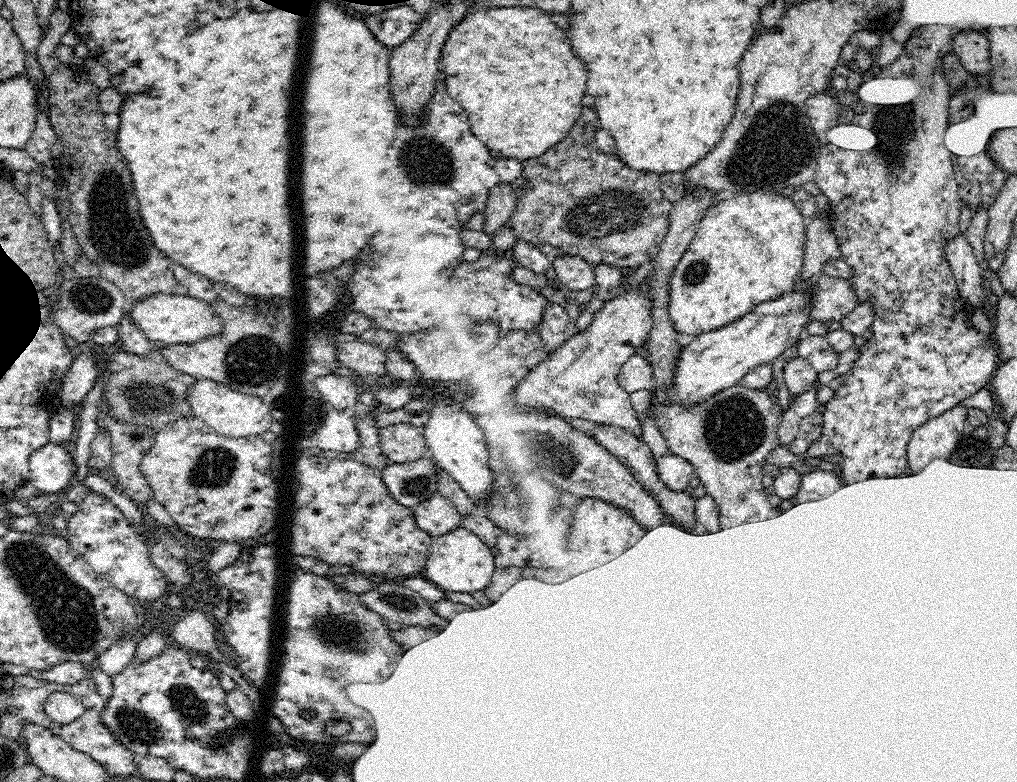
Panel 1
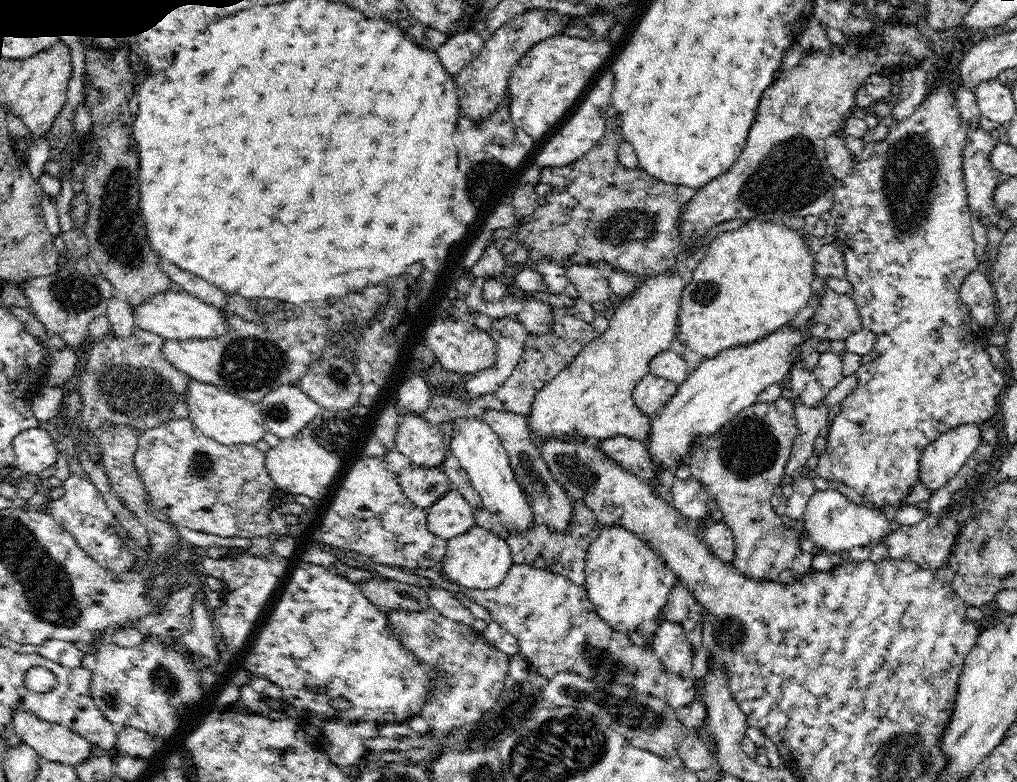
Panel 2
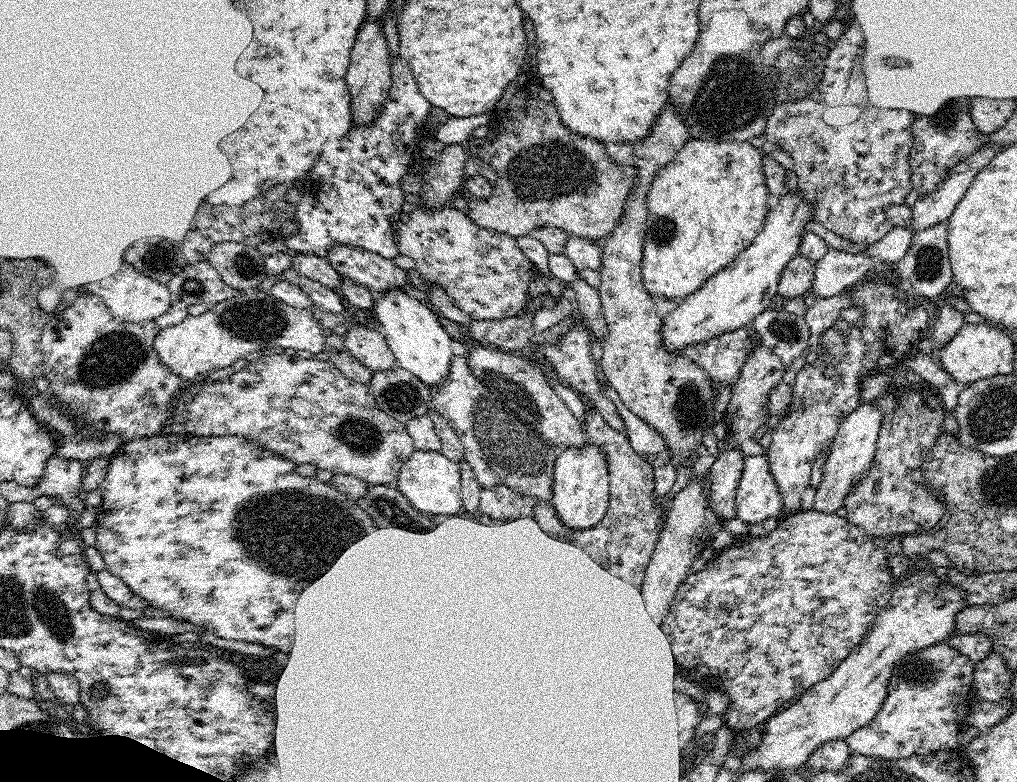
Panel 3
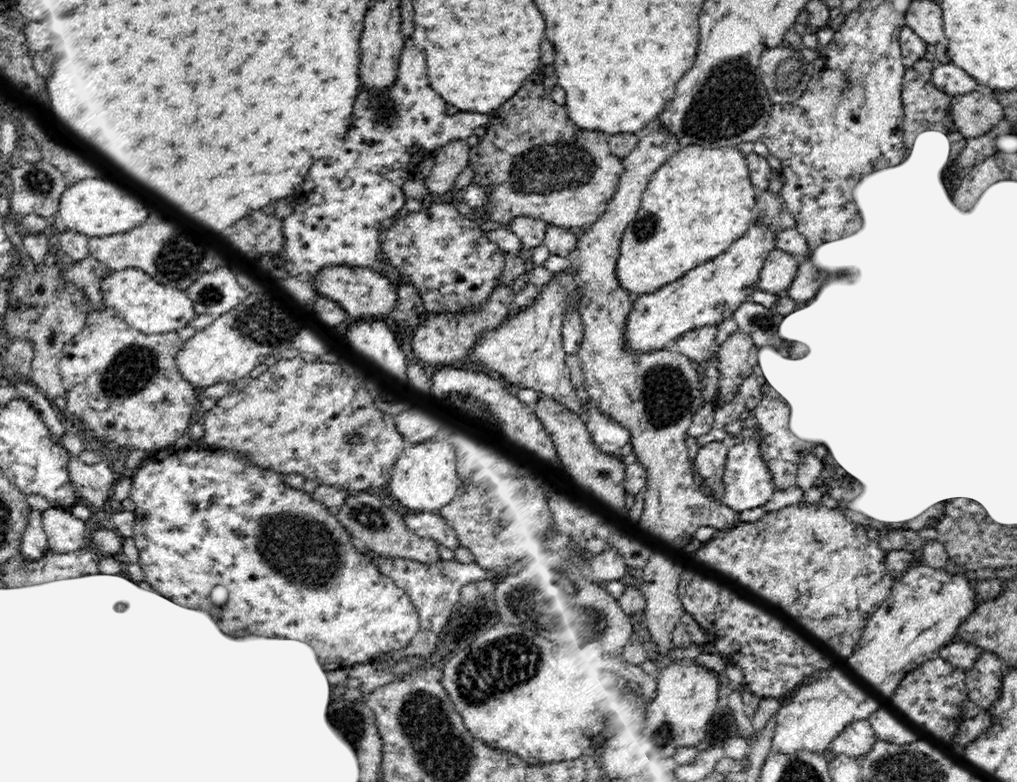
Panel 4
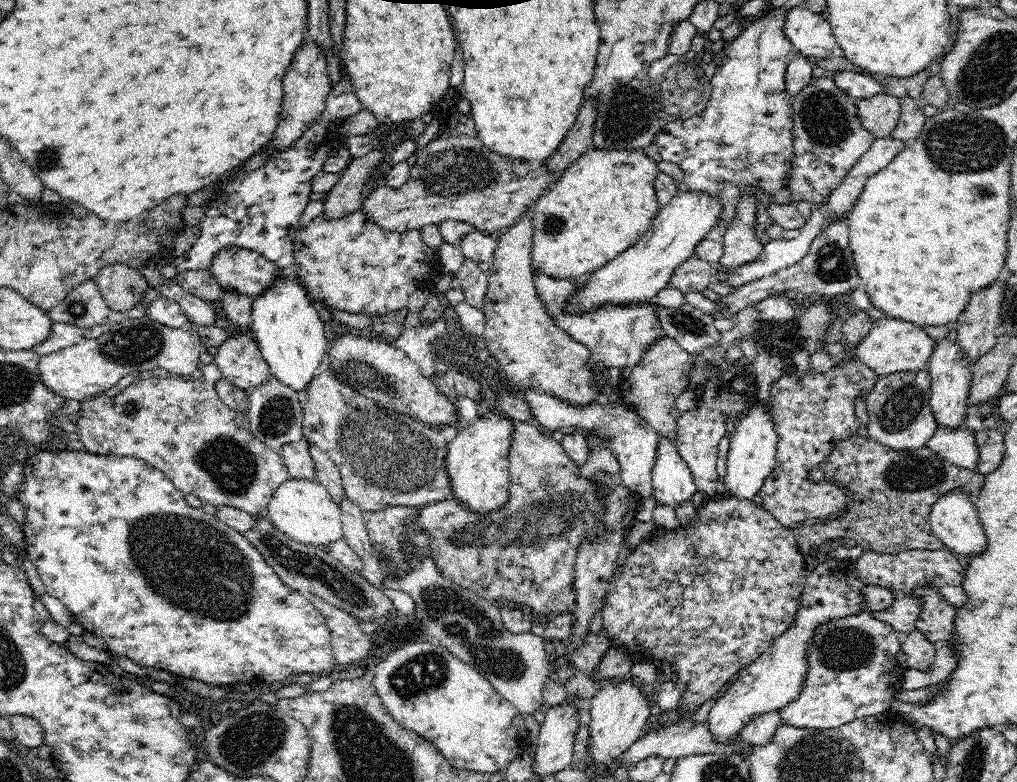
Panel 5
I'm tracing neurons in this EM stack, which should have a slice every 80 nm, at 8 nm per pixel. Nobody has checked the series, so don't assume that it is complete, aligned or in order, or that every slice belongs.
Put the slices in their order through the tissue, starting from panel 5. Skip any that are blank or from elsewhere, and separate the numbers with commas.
5, 3, 4, 1, 2

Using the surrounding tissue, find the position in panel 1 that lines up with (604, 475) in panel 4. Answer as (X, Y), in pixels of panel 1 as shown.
(678, 501)

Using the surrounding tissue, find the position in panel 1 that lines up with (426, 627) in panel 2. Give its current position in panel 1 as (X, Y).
(417, 634)

